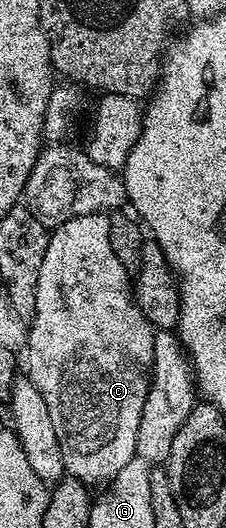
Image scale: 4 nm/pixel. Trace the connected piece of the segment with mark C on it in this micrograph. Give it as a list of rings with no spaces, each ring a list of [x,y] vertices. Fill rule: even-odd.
[[[93,212],[83,216],[74,216],[68,222],[64,222],[59,228],[49,233],[50,241],[48,250],[44,250],[44,262],[40,262],[40,278],[36,278],[36,310],[34,319],[29,325],[26,334],[26,368],[28,377],[35,384],[36,389],[43,395],[44,403],[48,406],[48,415],[51,418],[52,427],[56,432],[56,440],[63,454],[63,466],[65,475],[75,480],[81,480],[87,486],[105,485],[113,480],[124,466],[134,456],[136,450],[136,438],[140,430],[140,414],[144,414],[144,402],[148,398],[154,368],[153,340],[155,328],[146,321],[146,315],[138,309],[132,295],[132,276],[124,266],[120,266],[120,258],[112,251],[112,242],[108,238],[108,226],[110,216],[106,212]]]

